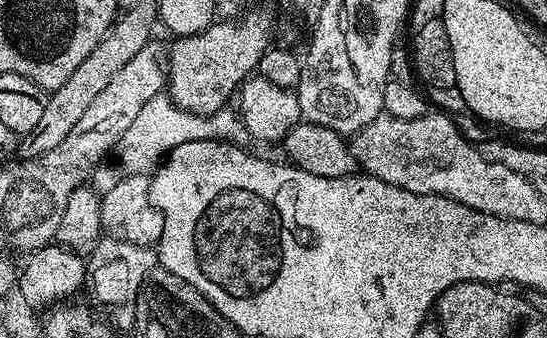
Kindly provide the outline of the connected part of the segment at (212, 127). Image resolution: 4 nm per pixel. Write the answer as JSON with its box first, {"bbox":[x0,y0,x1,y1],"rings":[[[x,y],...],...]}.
{"bbox":[93,95,252,195],"rings":[[[160,95],[149,99],[141,111],[137,111],[137,119],[133,119],[129,131],[121,135],[118,145],[113,150],[115,165],[100,163],[93,170],[93,188],[96,193],[102,195],[113,191],[117,183],[121,183],[123,177],[130,177],[133,173],[147,173],[154,170],[172,153],[181,143],[193,143],[194,141],[225,141],[232,145],[247,147],[252,144],[249,131],[243,125],[242,116],[238,112],[224,107],[216,113],[200,115],[190,113],[181,107],[177,107],[170,96]]]}

